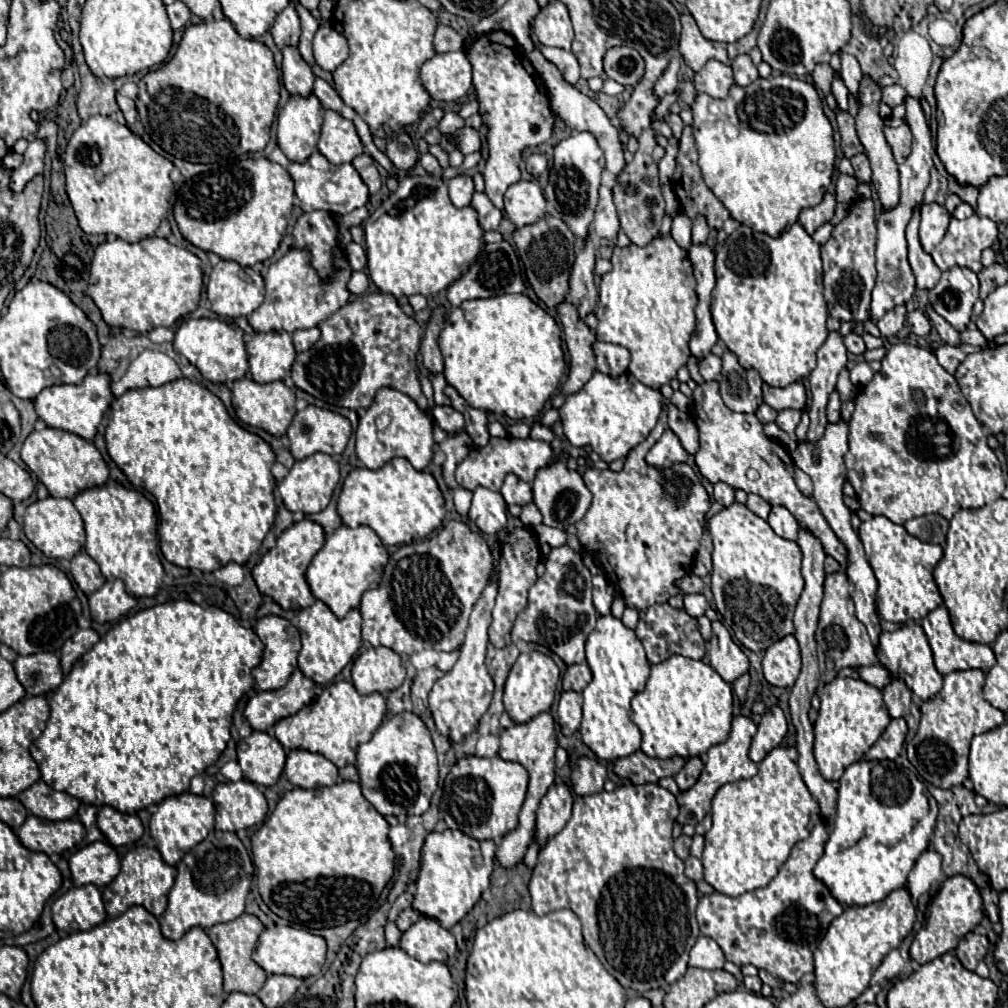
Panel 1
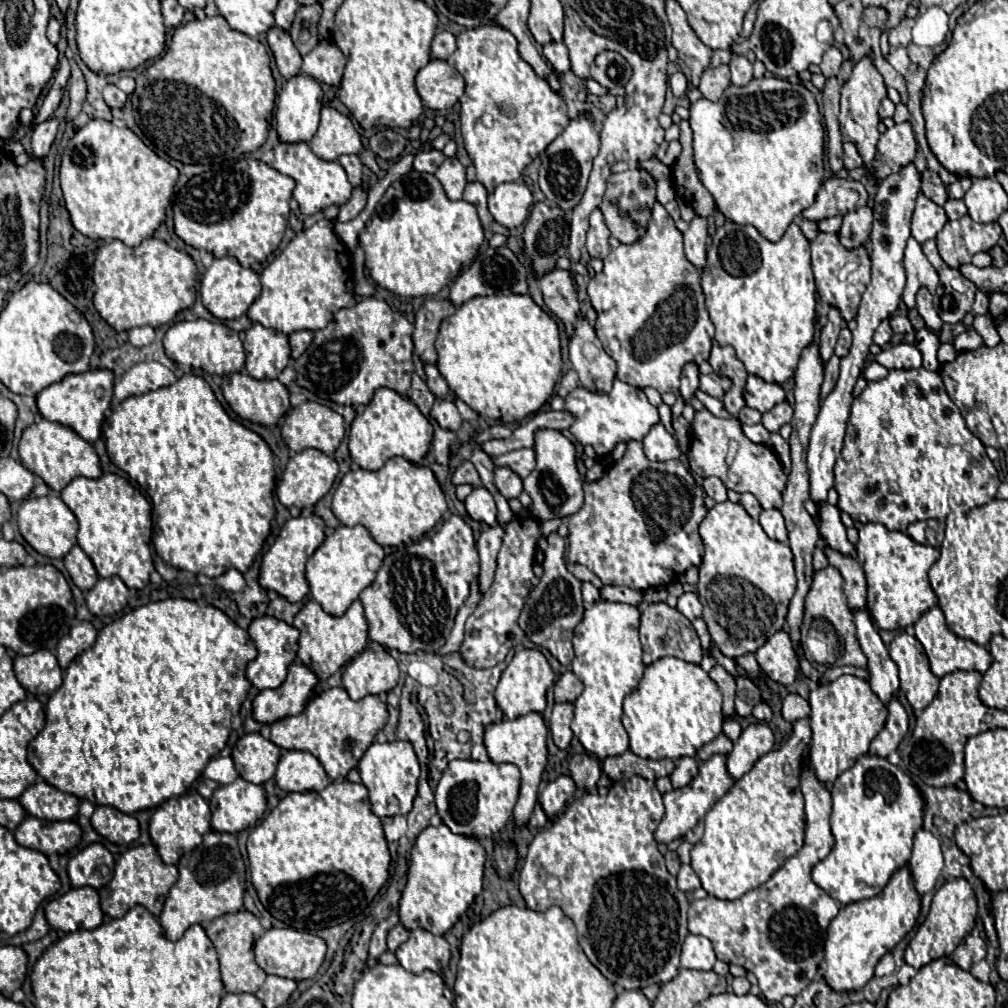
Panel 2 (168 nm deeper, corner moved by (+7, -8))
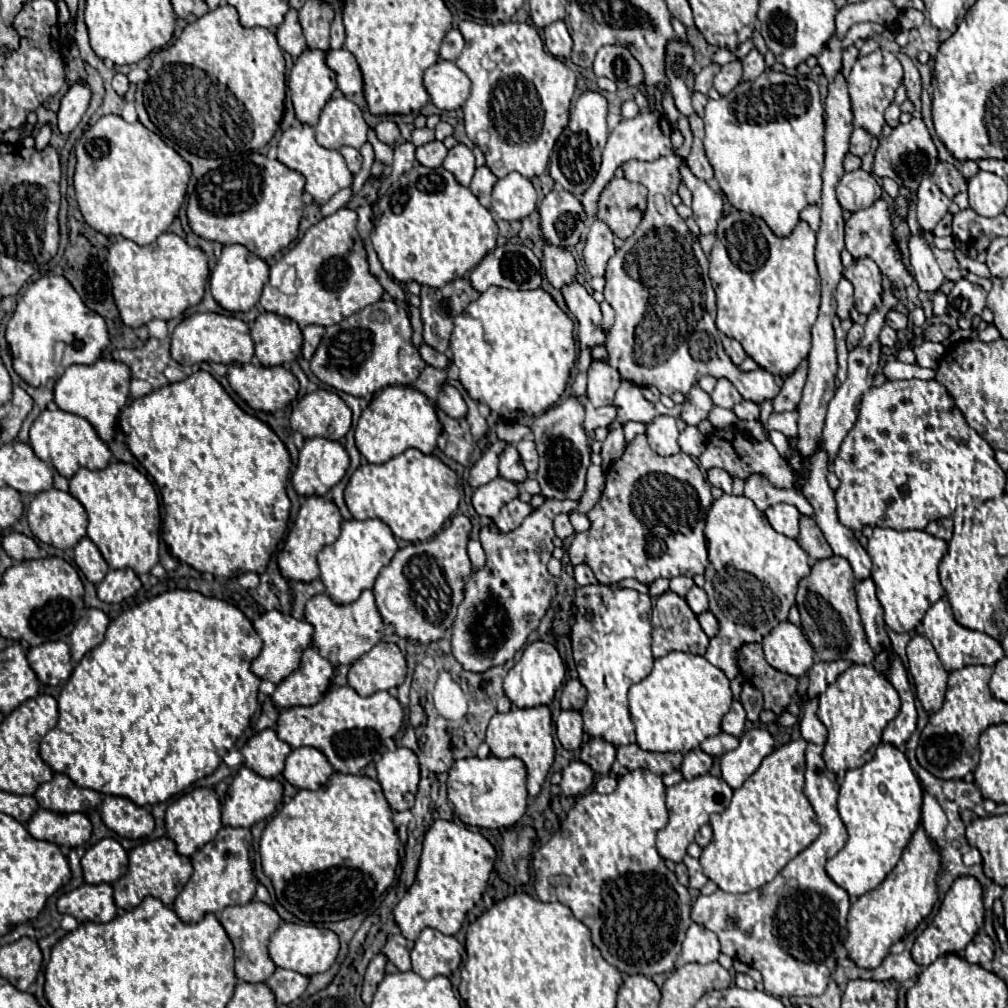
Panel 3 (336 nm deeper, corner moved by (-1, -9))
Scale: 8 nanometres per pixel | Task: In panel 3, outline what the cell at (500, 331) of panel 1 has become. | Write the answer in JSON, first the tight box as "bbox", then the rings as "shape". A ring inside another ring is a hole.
{"bbox":[453,287,577,419],"shape":[[[489,287],[481,293],[477,301],[469,303],[467,309],[459,317],[455,317],[453,323],[453,363],[459,367],[461,385],[475,401],[487,403],[491,411],[503,419],[515,419],[517,415],[541,415],[559,401],[577,357],[573,321],[545,289],[511,291],[503,287]]]}

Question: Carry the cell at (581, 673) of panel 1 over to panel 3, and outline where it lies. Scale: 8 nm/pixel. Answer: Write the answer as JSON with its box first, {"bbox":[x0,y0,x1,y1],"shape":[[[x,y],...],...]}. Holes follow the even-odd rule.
{"bbox":[561,679,587,709],"shape":[[[571,679],[567,681],[565,689],[563,689],[563,695],[561,695],[561,709],[581,709],[587,701],[587,689],[577,681],[577,679]]]}

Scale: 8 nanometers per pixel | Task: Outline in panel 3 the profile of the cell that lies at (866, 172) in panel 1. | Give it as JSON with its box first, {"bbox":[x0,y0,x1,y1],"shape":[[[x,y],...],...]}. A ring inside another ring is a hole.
{"bbox":[851,127,871,157],"shape":[[[855,127],[851,135],[851,153],[863,157],[865,153],[869,153],[869,145],[871,145],[871,135],[865,129]]]}

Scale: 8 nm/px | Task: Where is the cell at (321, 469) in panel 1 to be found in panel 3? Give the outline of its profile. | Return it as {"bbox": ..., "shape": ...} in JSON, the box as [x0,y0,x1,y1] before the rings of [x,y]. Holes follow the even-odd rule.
{"bbox":[291,437,349,495],"shape":[[[325,437],[305,439],[291,483],[299,495],[327,495],[345,475],[349,455],[339,441]]]}

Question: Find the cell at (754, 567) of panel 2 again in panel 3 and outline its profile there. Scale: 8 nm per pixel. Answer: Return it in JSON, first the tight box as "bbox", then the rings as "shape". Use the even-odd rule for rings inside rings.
{"bbox":[705,495,811,679],"shape":[[[721,495],[713,501],[711,509],[707,511],[705,519],[705,537],[709,549],[709,563],[715,569],[715,577],[705,579],[705,593],[709,595],[709,611],[719,619],[719,633],[711,639],[705,659],[711,661],[715,667],[723,669],[729,679],[739,675],[737,671],[737,649],[743,643],[759,643],[775,625],[787,619],[789,607],[795,603],[795,589],[801,577],[807,577],[811,571],[809,555],[799,547],[795,539],[789,539],[777,533],[763,511],[755,507],[755,503],[747,497],[737,495]]]}

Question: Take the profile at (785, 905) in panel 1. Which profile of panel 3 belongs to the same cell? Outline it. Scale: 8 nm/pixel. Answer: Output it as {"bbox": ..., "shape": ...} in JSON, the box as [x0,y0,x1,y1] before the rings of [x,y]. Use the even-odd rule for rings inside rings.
{"bbox":[691,697,849,997],"shape":[[[817,697],[803,703],[799,725],[801,737],[807,741],[803,793],[819,817],[821,835],[761,889],[743,895],[717,889],[711,895],[699,895],[691,909],[693,921],[699,921],[703,927],[717,933],[721,953],[761,971],[765,993],[771,993],[773,997],[823,995],[847,939],[849,893],[825,873],[825,861],[843,849],[847,829],[837,811],[837,777],[825,767],[821,757],[827,741],[827,727],[817,717]]]}

